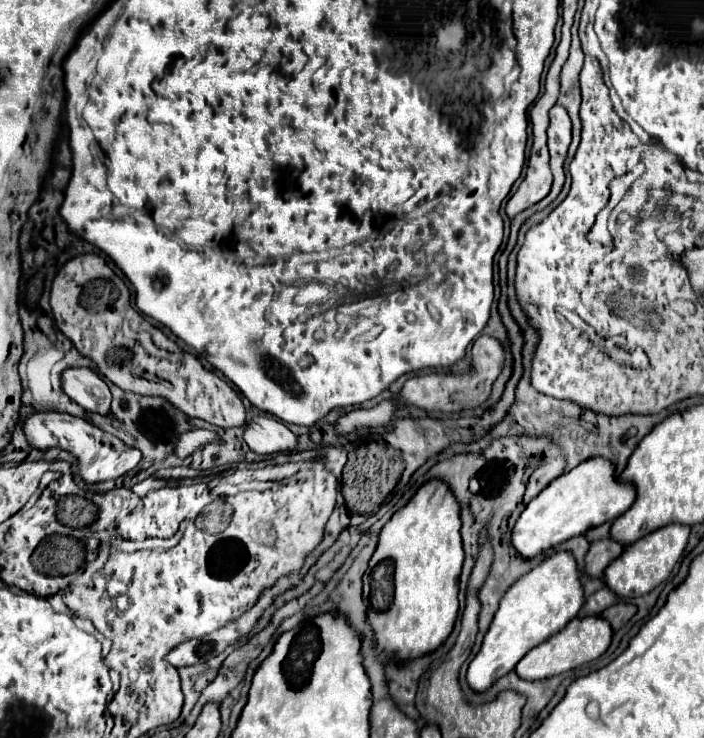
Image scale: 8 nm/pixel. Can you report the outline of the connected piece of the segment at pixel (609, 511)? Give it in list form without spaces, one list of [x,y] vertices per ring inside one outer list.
[[[588,459],[586,463],[580,463],[572,471],[554,479],[526,505],[514,525],[512,543],[524,559],[532,559],[566,539],[582,535],[606,521],[614,521],[630,507],[630,503],[634,503],[634,499],[634,487],[616,479],[614,465],[608,463],[608,459]]]

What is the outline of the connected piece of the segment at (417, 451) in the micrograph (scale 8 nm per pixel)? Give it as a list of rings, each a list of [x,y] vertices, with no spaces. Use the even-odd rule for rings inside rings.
[[[502,317],[508,335],[510,335],[510,345],[512,345],[512,355],[514,355],[514,373],[510,377],[510,381],[506,383],[506,391],[502,395],[502,399],[488,411],[484,413],[482,419],[478,417],[462,417],[462,419],[442,419],[442,421],[434,421],[434,419],[396,419],[394,423],[394,431],[384,435],[384,441],[388,445],[392,445],[394,449],[398,449],[402,453],[402,459],[406,461],[408,469],[418,469],[420,465],[424,465],[430,457],[442,453],[446,447],[450,447],[452,443],[472,443],[482,439],[484,435],[488,435],[488,431],[492,427],[496,427],[510,411],[510,407],[516,401],[516,385],[522,377],[522,347],[524,347],[524,333],[520,331],[520,325],[516,323],[514,317]]]

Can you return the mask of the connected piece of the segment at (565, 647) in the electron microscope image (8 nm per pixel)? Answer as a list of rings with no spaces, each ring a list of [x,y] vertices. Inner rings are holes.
[[[598,615],[584,617],[584,619],[576,617],[560,633],[552,635],[542,645],[534,647],[534,651],[530,651],[530,655],[526,655],[526,659],[522,659],[514,671],[518,673],[520,679],[530,679],[530,681],[550,679],[554,675],[580,667],[592,659],[598,659],[608,649],[610,641],[612,641],[612,629],[602,617],[598,617]]]

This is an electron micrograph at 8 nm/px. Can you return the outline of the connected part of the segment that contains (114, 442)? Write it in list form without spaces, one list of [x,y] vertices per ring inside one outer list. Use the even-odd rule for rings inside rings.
[[[56,411],[34,413],[26,419],[24,431],[26,431],[30,445],[34,448],[47,451],[50,448],[58,447],[70,451],[78,459],[78,475],[84,483],[114,481],[114,479],[126,475],[128,471],[132,471],[142,459],[142,453],[138,449],[128,447],[118,437],[94,427],[86,419],[74,417],[68,413],[56,413]]]

